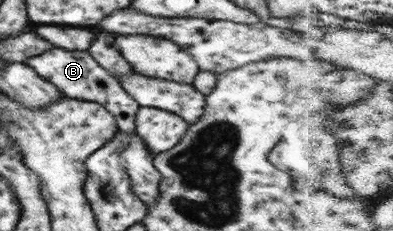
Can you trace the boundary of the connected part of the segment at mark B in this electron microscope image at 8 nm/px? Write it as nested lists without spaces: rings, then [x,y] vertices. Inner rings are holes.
[[[54,47],[39,56],[31,56],[25,63],[40,77],[61,90],[65,97],[98,102],[115,117],[119,131],[136,134],[136,114],[141,107],[140,104],[127,94],[116,77],[93,60],[88,50],[63,50],[63,48]]]

